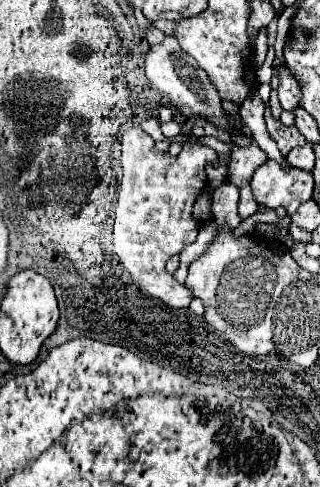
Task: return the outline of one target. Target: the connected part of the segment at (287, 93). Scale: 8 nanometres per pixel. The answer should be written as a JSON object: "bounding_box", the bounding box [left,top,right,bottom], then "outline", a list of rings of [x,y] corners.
{"bounding_box":[278,66,300,112],"outline":[[[284,66],[278,68],[278,76],[280,76],[278,100],[284,110],[294,112],[294,108],[298,108],[298,100],[300,100],[300,86]]]}

